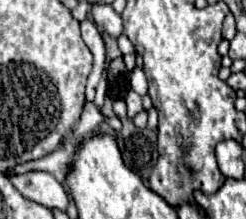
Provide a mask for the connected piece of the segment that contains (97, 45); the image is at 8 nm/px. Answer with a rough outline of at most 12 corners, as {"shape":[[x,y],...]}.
{"shape":[[81,22],[81,34],[93,52],[93,72],[87,82],[85,100],[93,102],[95,88],[105,64],[105,46],[97,26]]}

